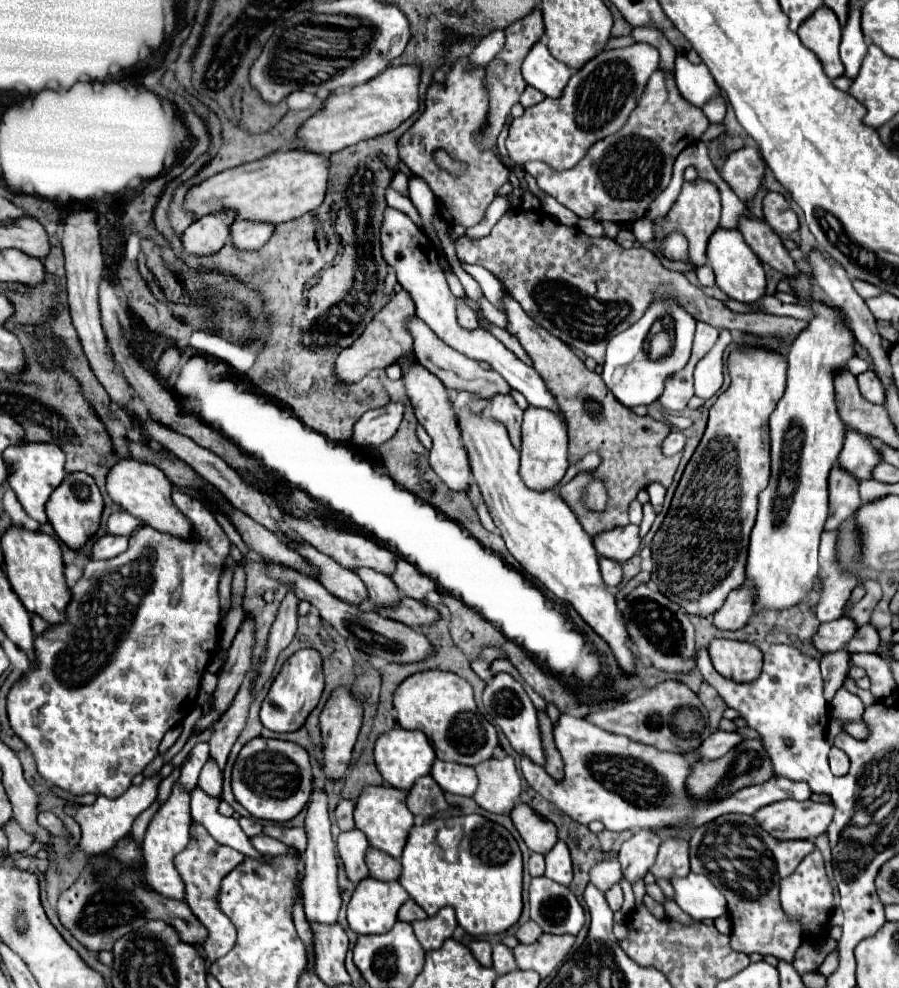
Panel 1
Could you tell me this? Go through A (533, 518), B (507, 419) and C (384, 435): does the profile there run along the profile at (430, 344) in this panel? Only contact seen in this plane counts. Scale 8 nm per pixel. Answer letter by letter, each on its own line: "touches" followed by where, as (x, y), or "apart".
A: touches (467, 391)
B: touches (498, 395)
C: apart

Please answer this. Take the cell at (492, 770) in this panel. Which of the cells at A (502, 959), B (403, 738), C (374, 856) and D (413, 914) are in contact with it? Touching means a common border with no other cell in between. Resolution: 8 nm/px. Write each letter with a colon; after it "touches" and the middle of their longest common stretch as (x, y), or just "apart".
A: apart
B: apart
C: apart
D: apart

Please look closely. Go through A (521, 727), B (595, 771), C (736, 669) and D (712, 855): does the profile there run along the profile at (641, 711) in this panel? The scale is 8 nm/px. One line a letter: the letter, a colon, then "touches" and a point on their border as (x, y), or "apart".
A: apart
B: touches (638, 741)
C: apart
D: apart

